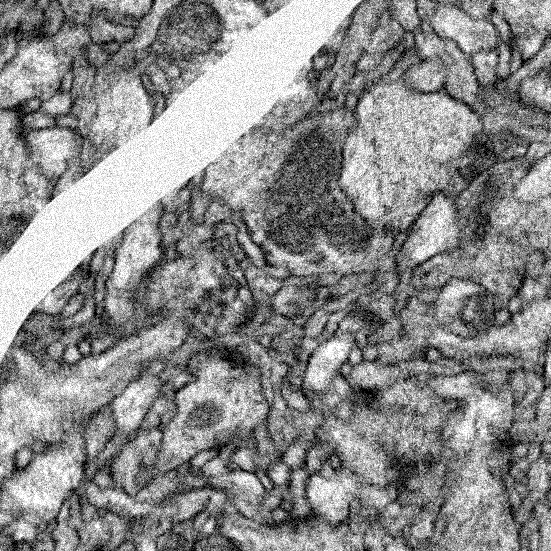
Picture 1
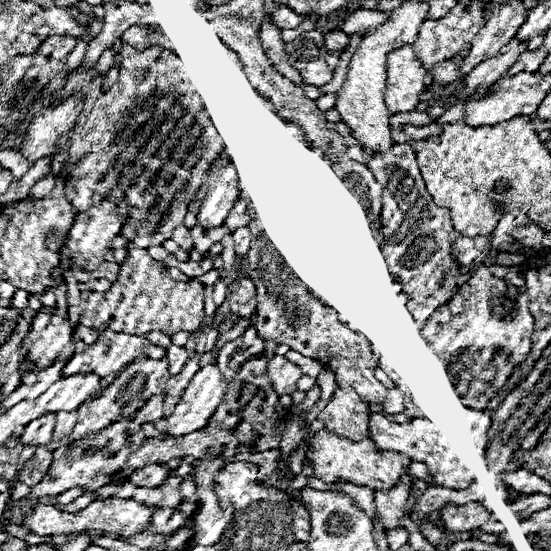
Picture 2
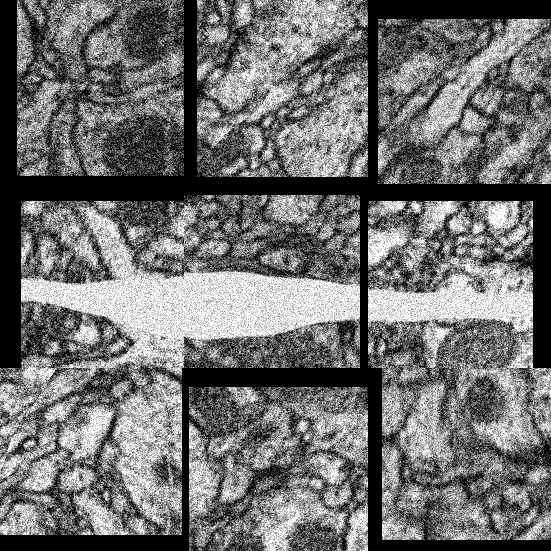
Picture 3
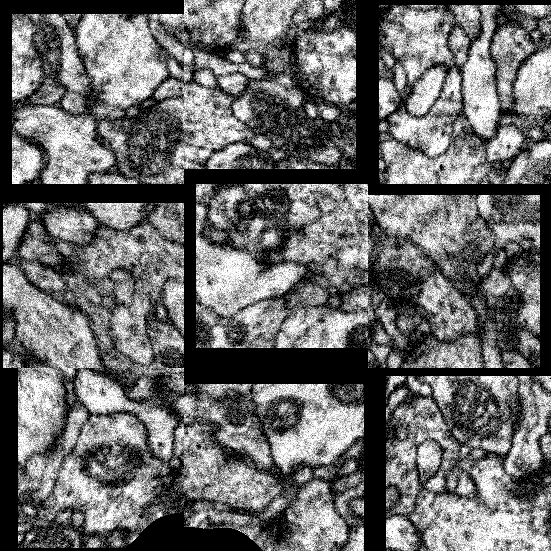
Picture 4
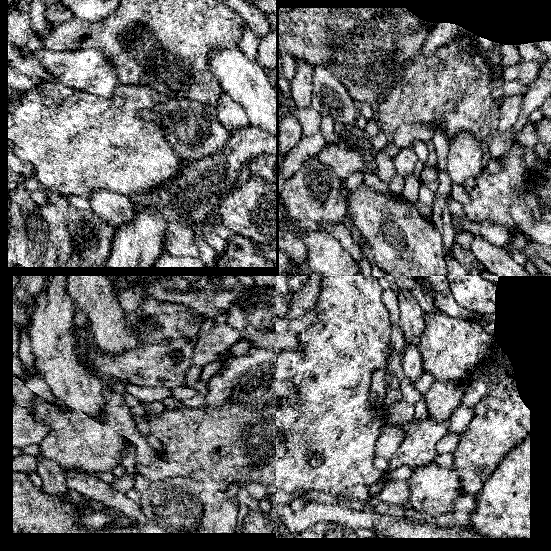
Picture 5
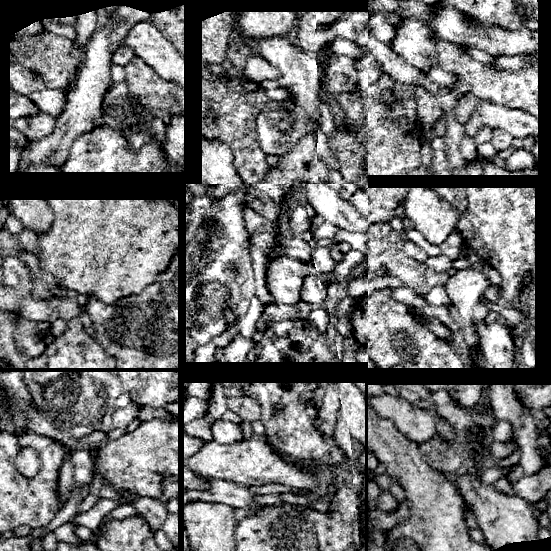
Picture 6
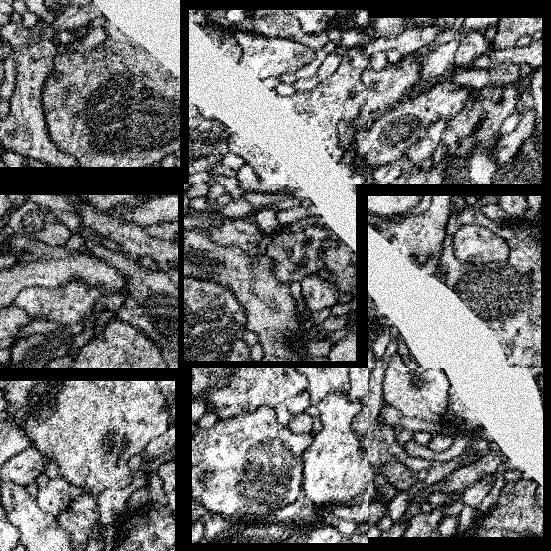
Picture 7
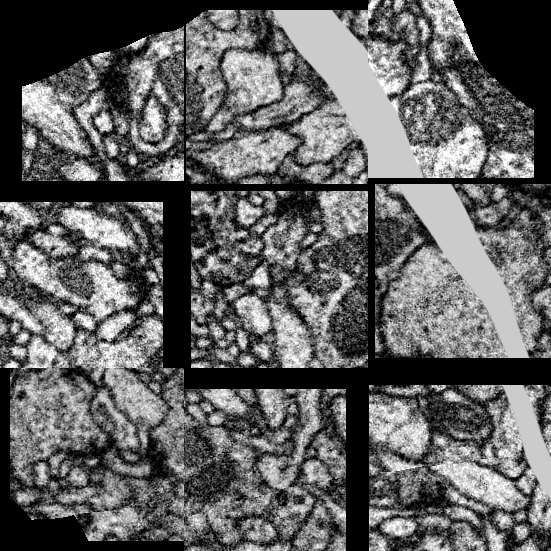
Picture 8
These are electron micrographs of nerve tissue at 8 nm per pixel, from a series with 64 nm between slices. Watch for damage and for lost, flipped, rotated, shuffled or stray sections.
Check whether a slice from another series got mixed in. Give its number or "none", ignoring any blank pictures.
4

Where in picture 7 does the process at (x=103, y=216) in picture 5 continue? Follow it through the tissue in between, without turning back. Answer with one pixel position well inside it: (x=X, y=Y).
(x=28, y=467)

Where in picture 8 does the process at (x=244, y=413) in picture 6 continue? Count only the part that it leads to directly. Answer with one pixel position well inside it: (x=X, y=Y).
(x=247, y=213)

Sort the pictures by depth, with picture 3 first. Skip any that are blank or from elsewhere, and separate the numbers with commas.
3, 2, 7, 8, 6, 1, 5

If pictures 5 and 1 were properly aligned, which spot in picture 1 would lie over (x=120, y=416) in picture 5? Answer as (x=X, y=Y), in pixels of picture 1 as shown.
(x=168, y=214)

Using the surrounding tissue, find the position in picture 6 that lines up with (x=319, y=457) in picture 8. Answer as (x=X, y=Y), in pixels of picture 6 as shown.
(x=264, y=151)

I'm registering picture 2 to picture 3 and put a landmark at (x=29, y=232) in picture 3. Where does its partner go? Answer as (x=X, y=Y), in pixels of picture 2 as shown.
(x=274, y=0)

